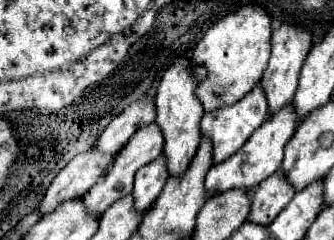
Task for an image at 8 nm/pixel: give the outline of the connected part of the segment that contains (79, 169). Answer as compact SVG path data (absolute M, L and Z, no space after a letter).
M93 150L75 156L47 188L47 194L39 204L39 216L43 218L45 214L51 214L63 202L77 200L85 190L89 190L89 186L93 186L93 182L97 182L97 178L101 178L101 174L105 174L107 166L109 162L97 158Z

